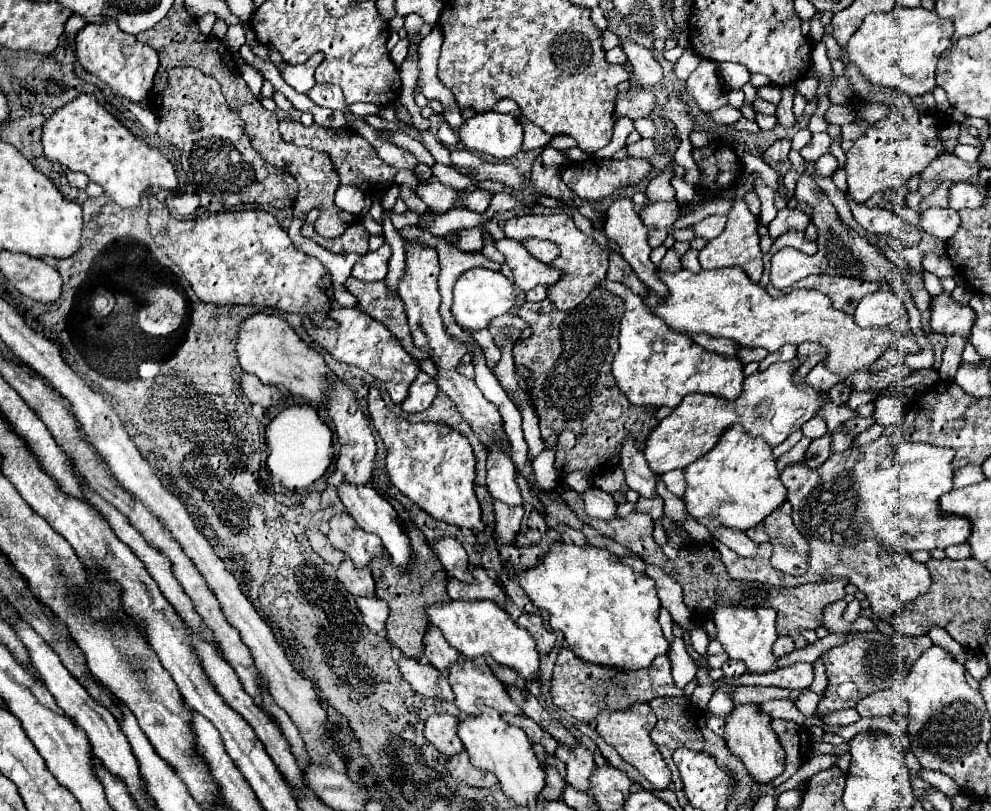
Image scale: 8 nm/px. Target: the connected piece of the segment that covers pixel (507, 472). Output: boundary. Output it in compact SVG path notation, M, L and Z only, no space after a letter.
M493 447L487 457L487 489L495 499L507 503L509 507L523 503L519 487L515 483L513 459L507 453L499 451L499 447Z

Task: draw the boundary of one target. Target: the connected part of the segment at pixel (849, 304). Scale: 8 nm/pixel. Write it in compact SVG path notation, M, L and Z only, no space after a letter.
M809 275L797 283L793 283L793 289L819 289L827 297L831 297L833 307L853 313L859 299L863 295L869 295L873 291L881 289L881 283L863 281L857 277L843 277L843 275Z

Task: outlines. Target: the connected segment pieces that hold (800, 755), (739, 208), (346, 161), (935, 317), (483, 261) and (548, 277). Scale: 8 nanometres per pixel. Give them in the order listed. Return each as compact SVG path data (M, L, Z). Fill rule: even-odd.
M775 719L773 729L779 735L779 741L783 743L785 749L785 771L775 777L769 785L781 785L797 772L797 769L805 763L807 759L807 745L811 743L811 737L805 727L797 725L795 721L785 721L785 719Z
M750 174L747 177L746 185L742 185L736 189L736 193L733 198L733 205L731 211L727 215L727 225L723 229L723 233L711 241L707 241L705 249L699 251L699 263L703 269L719 269L719 267L733 267L733 265L739 265L751 281L759 283L761 279L761 273L763 273L763 253L759 249L759 223L757 223L757 217L753 213L749 213L746 202L742 199L744 195L754 190L754 177Z
M285 117L285 119L279 121L279 133L285 141L289 141L297 147L311 147L311 149L327 151L331 155L331 161L333 161L335 169L339 171L341 183L359 185L365 193L375 193L375 191L387 189L387 185L393 183L393 177L397 173L395 167L391 167L391 165L387 165L385 161L379 159L375 147L367 139L363 139L353 127L333 129L333 127L321 127L317 123L305 127L299 119Z
M941 293L939 297L931 297L931 329L941 335L969 335L975 323L975 313L957 303L949 293Z
M417 229L415 239L425 241L429 247L435 247L439 253L439 293L441 293L440 314L446 327L447 334L455 339L459 339L464 345L475 345L474 339L455 321L451 313L453 301L453 283L455 277L459 277L463 271L473 269L473 267L487 267L493 271L501 271L501 265L487 259L483 253L463 253L451 243L445 241L445 237L431 235L429 231Z
M493 237L493 245L507 257L507 265L513 271L513 283L519 291L529 291L537 285L555 285L563 277L561 269L547 267L533 259L519 241L507 237L497 241Z

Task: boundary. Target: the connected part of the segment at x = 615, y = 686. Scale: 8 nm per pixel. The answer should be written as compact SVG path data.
M561 649L557 655L557 663L551 677L551 699L553 703L573 715L579 721L593 721L599 711L621 711L631 707L633 703L649 703L655 697L683 697L685 691L679 689L671 677L671 663L667 655L659 655L651 667L635 673L627 671L615 671L611 667L587 667L581 659L575 659L575 655L569 649Z

